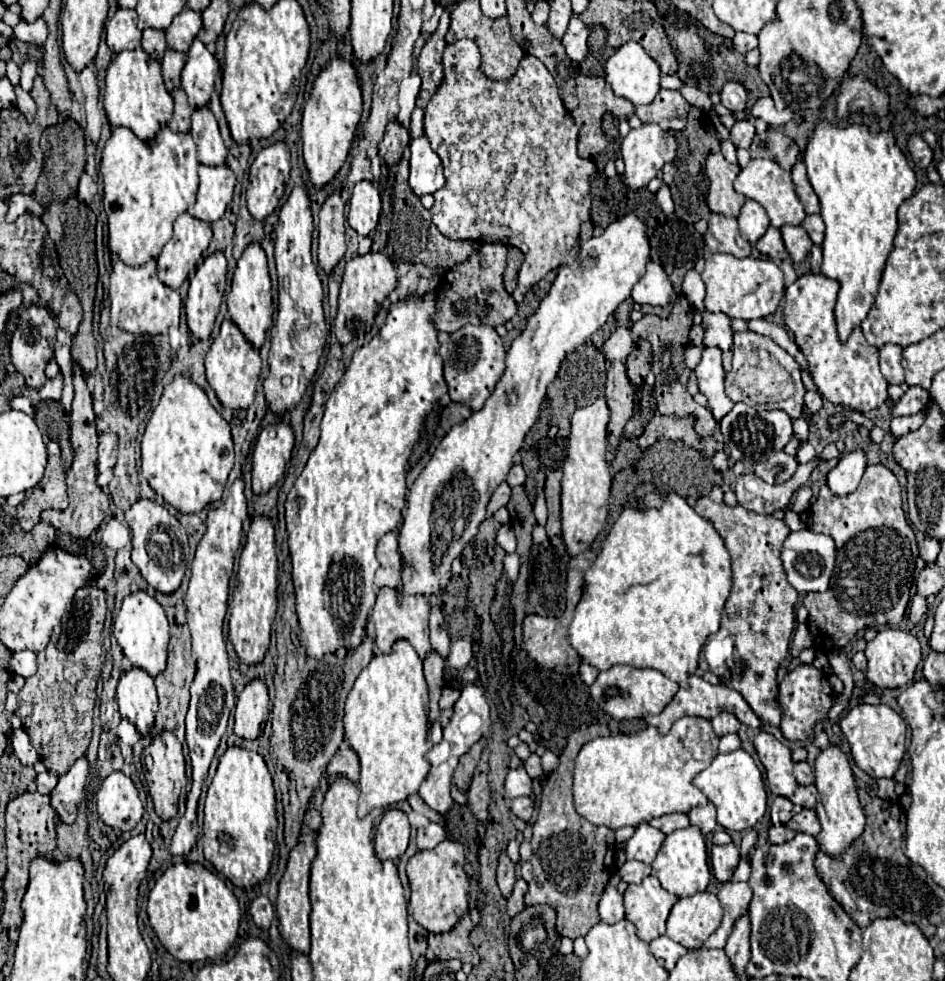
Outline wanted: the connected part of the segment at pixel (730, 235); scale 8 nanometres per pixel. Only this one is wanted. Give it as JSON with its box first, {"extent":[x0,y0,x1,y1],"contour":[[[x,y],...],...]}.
{"extent":[704,213,750,257],"contour":[[[712,213],[708,219],[708,231],[704,235],[704,241],[712,253],[730,253],[734,257],[750,255],[750,243],[742,239],[734,217]]]}

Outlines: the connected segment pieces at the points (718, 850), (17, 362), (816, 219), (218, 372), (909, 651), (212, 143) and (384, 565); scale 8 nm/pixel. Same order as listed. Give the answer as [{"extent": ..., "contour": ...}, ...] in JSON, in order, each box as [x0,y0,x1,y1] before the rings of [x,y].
[{"extent":[712,845,740,883],"contour":[[[714,845],[712,847],[712,869],[720,883],[728,883],[740,863],[740,849],[736,845]]]},{"extent":[10,305,56,389],"contour":[[[28,305],[22,313],[20,313],[20,323],[18,323],[18,331],[12,335],[10,341],[10,357],[12,363],[16,367],[16,371],[20,371],[26,377],[26,385],[40,389],[46,383],[46,375],[44,375],[44,367],[48,363],[48,359],[52,357],[52,343],[56,339],[56,321],[52,319],[52,315],[38,305]]]},{"extent":[802,215,824,245],"contour":[[[806,215],[802,225],[808,231],[814,245],[820,245],[824,241],[824,221],[820,215]]]},{"extent":[206,317,262,411],"contour":[[[226,317],[222,321],[218,337],[214,339],[214,343],[206,355],[206,377],[208,377],[208,383],[214,389],[216,397],[220,399],[220,403],[234,411],[250,407],[256,397],[260,369],[262,369],[262,359],[260,359],[258,349],[244,337],[244,333],[236,327],[236,323],[230,317]]]},{"extent":[866,629,922,689],"contour":[[[882,629],[866,645],[866,659],[868,659],[866,677],[872,685],[876,685],[880,689],[902,687],[908,681],[912,681],[912,675],[916,671],[916,665],[920,663],[920,657],[922,657],[920,643],[918,643],[916,635],[912,635],[910,631],[902,631],[902,629]]]},{"extent":[190,105,228,165],"contour":[[[208,105],[194,109],[192,113],[192,129],[190,129],[196,145],[198,145],[198,161],[204,165],[224,165],[228,149],[220,137],[218,121]]]},{"extent":[376,533,402,587],"contour":[[[386,533],[376,547],[376,557],[380,561],[380,567],[376,571],[376,585],[378,587],[398,587],[400,585],[400,569],[402,559],[398,553],[398,535]]]}]

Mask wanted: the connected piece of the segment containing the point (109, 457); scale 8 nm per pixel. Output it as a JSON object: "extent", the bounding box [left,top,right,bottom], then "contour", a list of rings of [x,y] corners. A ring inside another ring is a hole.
{"extent":[98,433,118,473],"contour":[[[114,433],[110,435],[100,435],[100,445],[98,445],[98,473],[104,473],[114,467],[118,455],[118,439]]]}

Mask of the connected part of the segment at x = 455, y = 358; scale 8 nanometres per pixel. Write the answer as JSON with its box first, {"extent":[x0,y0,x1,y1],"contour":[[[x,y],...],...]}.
{"extent":[440,325,504,409],"contour":[[[466,325],[456,333],[440,333],[440,355],[444,359],[444,377],[448,383],[448,393],[452,401],[468,405],[470,409],[480,409],[484,401],[494,391],[498,379],[504,373],[504,347],[494,331],[488,325]]]}

